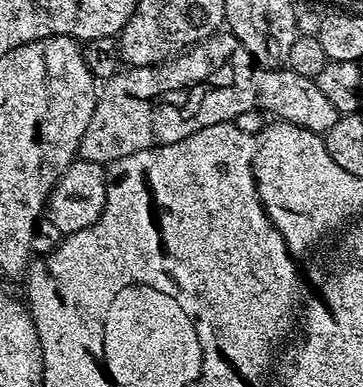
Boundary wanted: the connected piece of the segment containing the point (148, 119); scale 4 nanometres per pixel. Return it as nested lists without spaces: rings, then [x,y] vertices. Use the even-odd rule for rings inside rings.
[[[229,31],[211,33],[205,41],[168,58],[161,65],[137,65],[125,68],[109,78],[104,85],[104,93],[97,96],[94,115],[86,123],[86,135],[80,141],[79,156],[105,167],[134,151],[146,151],[159,145],[178,143],[202,127],[217,125],[223,121],[235,122],[243,113],[252,113],[255,109],[269,109],[282,121],[291,125],[300,125],[321,135],[327,134],[330,127],[339,119],[341,113],[334,103],[322,95],[315,80],[306,75],[298,75],[287,67],[268,68],[257,64],[250,51],[243,46],[235,34]]]

